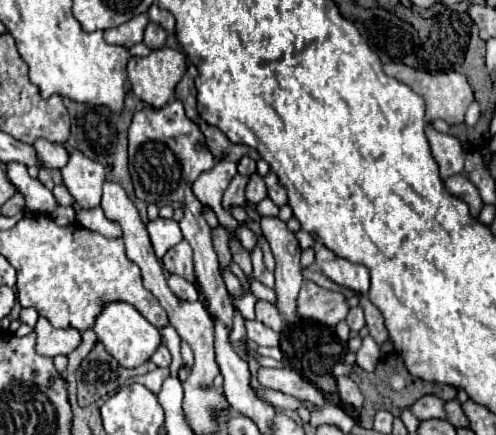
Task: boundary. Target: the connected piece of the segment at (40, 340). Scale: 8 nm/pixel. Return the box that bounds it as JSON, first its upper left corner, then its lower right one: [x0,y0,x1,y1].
[34,318,80,356]

